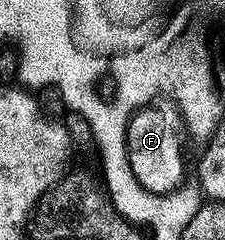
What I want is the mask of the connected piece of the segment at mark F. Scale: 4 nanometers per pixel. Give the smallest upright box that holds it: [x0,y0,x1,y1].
[128,101,183,195]

